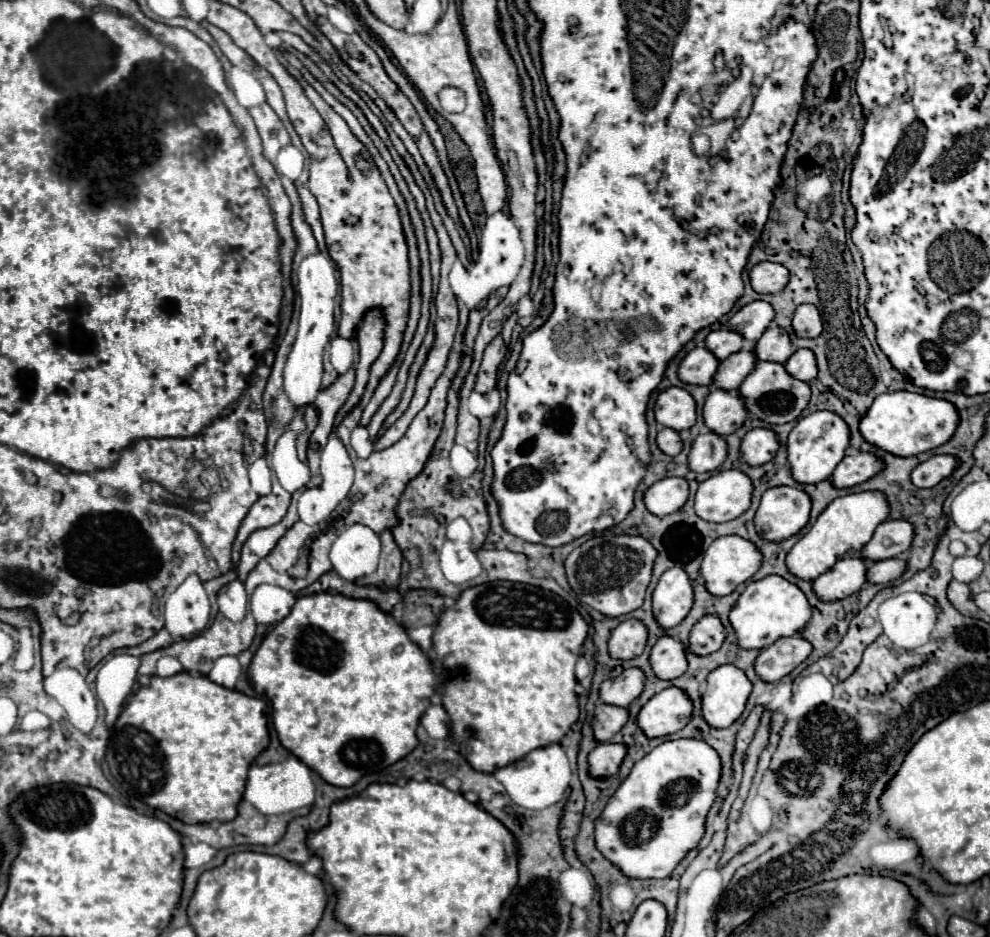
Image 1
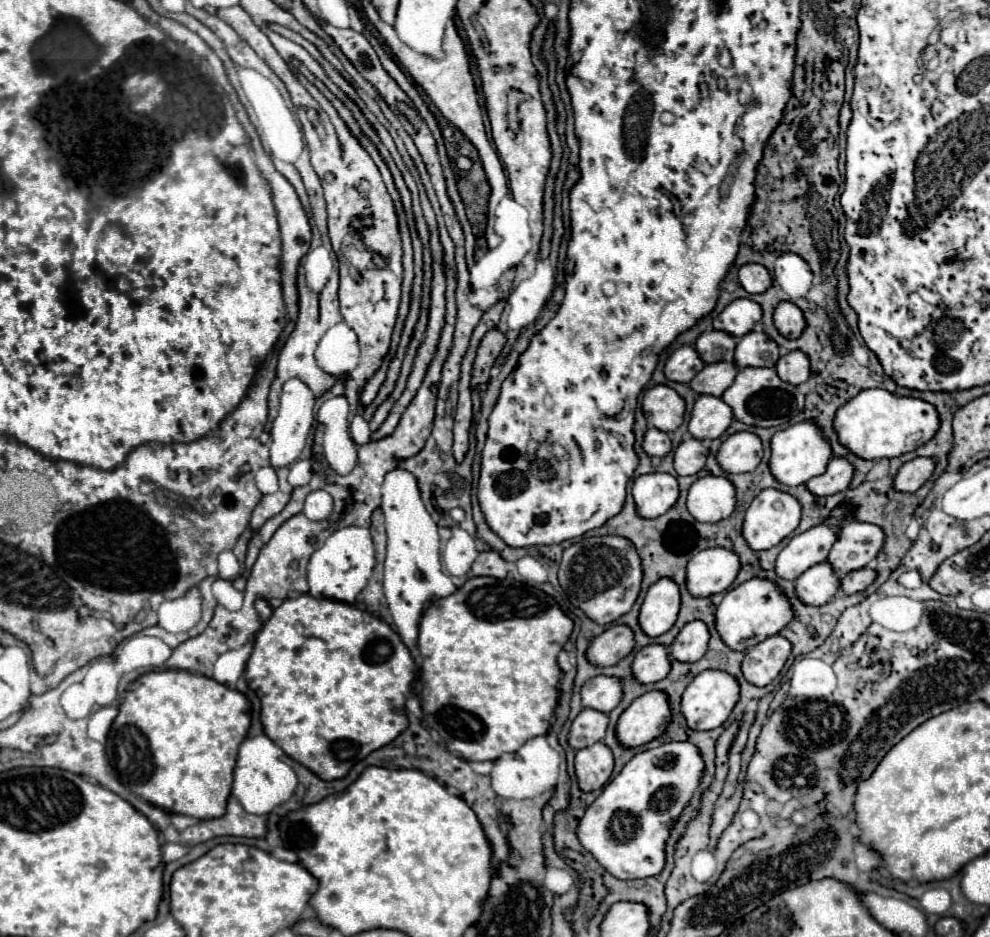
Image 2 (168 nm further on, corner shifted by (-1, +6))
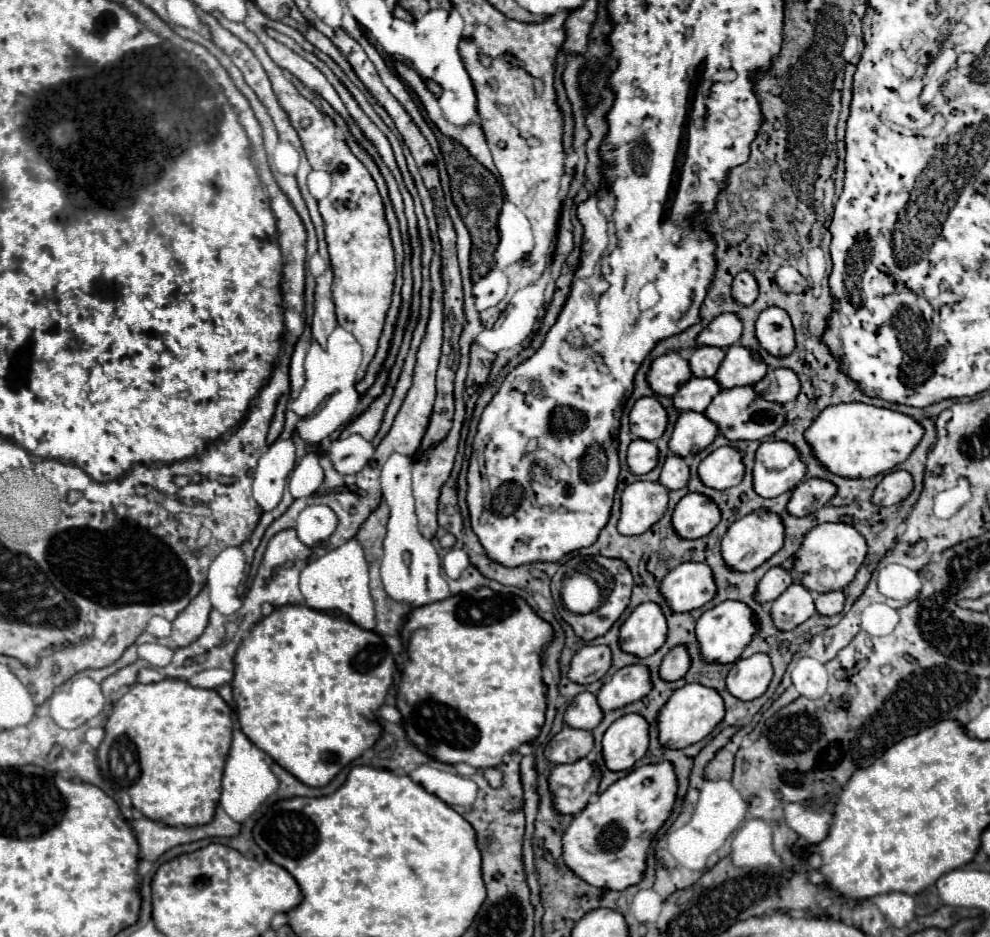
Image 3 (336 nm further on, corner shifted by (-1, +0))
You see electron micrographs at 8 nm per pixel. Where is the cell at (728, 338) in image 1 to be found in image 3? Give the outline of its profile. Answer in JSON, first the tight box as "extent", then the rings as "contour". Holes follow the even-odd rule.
{"extent":[687,347,725,377],"contour":[[[697,347],[687,355],[687,359],[695,377],[713,377],[725,359],[725,351],[717,347]]]}

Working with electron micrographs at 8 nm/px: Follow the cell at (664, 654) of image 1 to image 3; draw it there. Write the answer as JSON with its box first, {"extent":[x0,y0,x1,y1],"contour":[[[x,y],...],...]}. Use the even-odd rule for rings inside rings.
{"extent":[597,665,651,713],"contour":[[[629,665],[619,669],[611,677],[611,681],[597,691],[597,703],[601,711],[607,713],[643,699],[649,691],[651,691],[649,669],[643,665]]]}

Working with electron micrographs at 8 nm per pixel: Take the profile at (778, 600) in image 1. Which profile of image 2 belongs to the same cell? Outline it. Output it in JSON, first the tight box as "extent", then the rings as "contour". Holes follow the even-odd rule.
{"extent":[715,577,793,651],"contour":[[[753,577],[751,581],[745,581],[743,585],[731,589],[723,597],[715,617],[717,617],[717,631],[721,633],[725,645],[735,651],[745,651],[761,643],[763,639],[777,635],[783,627],[787,627],[791,623],[793,609],[787,597],[783,597],[783,591],[775,581]]]}

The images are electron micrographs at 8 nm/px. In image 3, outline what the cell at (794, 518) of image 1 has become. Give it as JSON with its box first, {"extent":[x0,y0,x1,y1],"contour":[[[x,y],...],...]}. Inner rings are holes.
{"extent":[721,509,785,571],"contour":[[[765,509],[753,511],[751,515],[745,515],[743,519],[735,521],[723,535],[721,539],[723,561],[733,571],[753,571],[783,547],[783,537],[785,537],[785,529],[781,519],[775,513],[769,513]]]}

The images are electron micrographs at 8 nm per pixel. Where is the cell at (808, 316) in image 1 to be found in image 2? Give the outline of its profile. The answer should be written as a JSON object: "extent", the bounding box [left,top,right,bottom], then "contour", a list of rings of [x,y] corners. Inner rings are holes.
{"extent":[773,301,807,339],"contour":[[[791,301],[779,303],[777,309],[775,309],[773,319],[775,319],[775,327],[781,331],[781,335],[785,335],[789,339],[799,337],[803,333],[803,329],[807,327],[803,311]]]}

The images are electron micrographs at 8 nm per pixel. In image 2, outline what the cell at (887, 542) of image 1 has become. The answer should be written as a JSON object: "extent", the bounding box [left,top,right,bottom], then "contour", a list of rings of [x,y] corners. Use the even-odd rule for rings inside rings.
{"extent":[827,521,883,575],"contour":[[[849,521],[841,527],[839,537],[827,557],[837,575],[867,567],[875,553],[883,549],[883,529],[873,523]]]}

